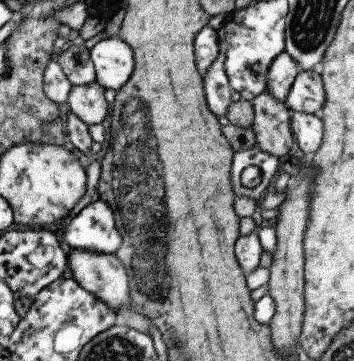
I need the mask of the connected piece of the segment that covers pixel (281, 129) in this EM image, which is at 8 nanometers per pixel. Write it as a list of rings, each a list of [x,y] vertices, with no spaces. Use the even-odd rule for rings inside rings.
[[[267,89],[253,97],[250,104],[254,113],[252,131],[255,145],[275,159],[286,154],[293,145],[291,111],[285,103],[273,99]]]

